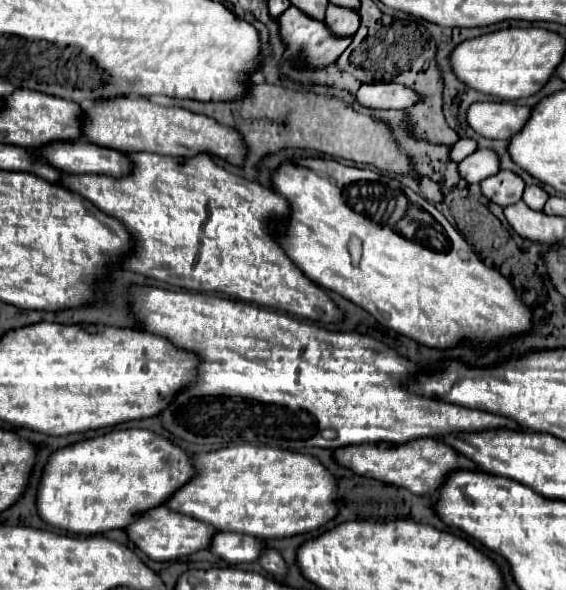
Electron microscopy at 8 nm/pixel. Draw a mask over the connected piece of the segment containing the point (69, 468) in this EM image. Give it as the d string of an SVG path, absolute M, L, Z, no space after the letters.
M142 428L112 430L104 436L80 440L54 450L44 464L36 492L36 508L40 518L46 524L72 534L100 534L112 528L124 528L134 514L160 506L162 500L166 500L166 496L170 496L170 492L174 492L186 476L190 476L190 464L186 464L184 450L174 446L168 438L156 436L154 440L154 436L156 434Z

